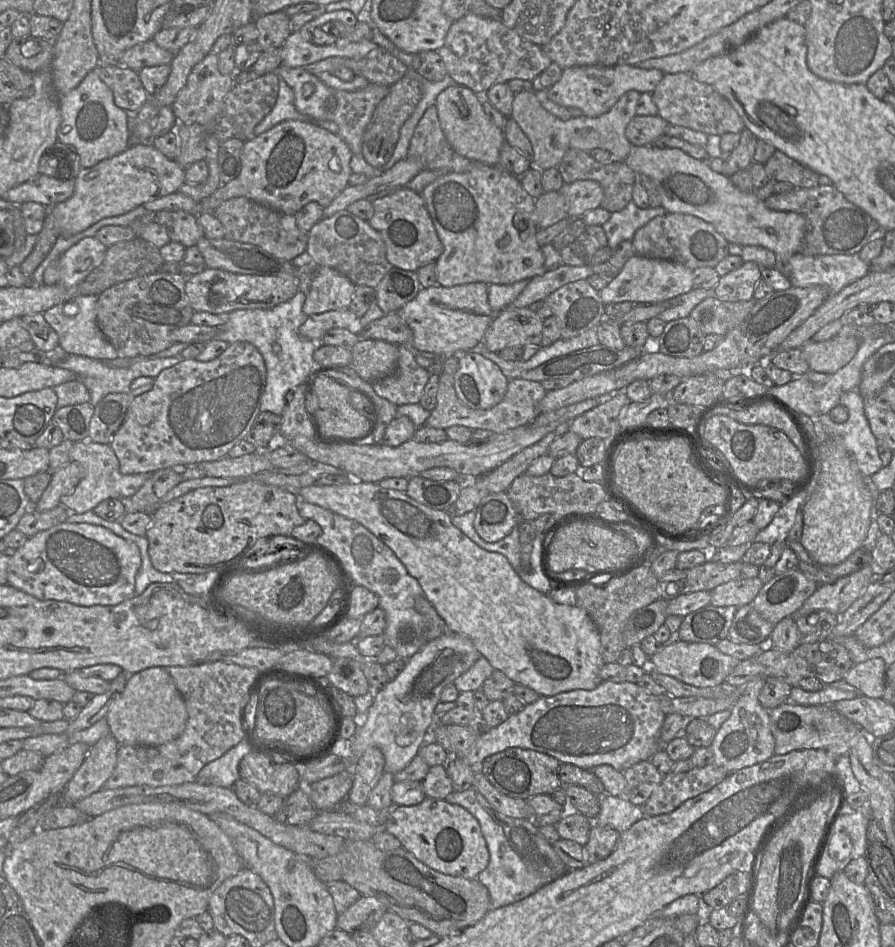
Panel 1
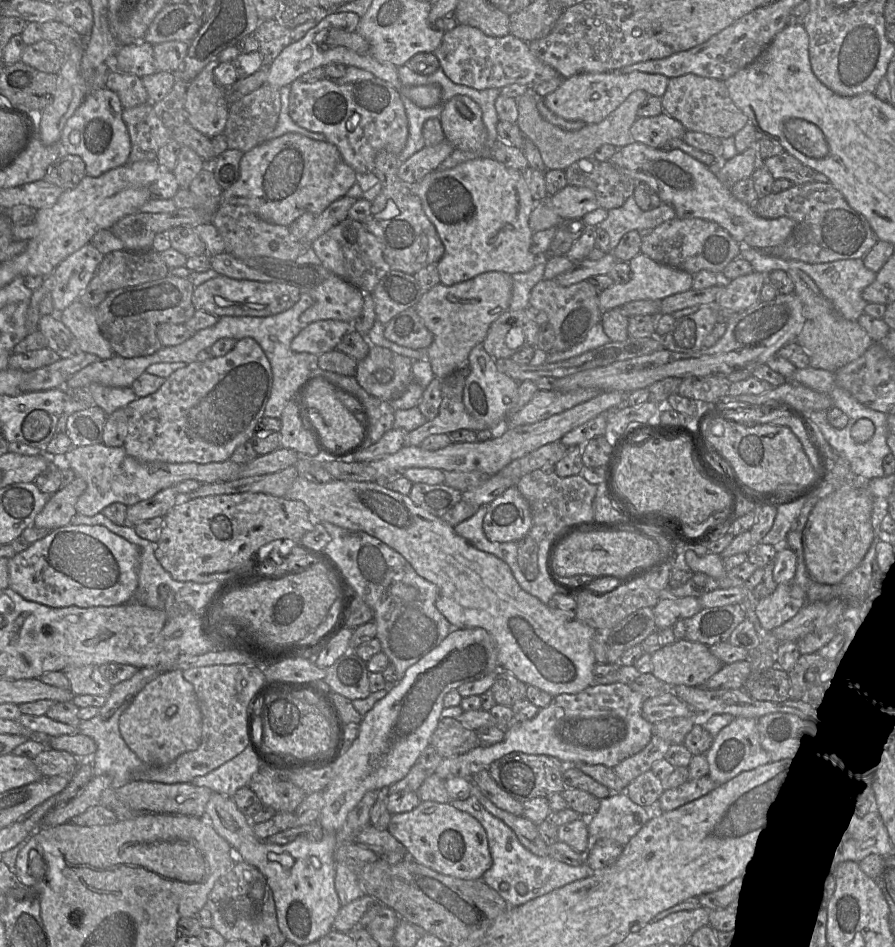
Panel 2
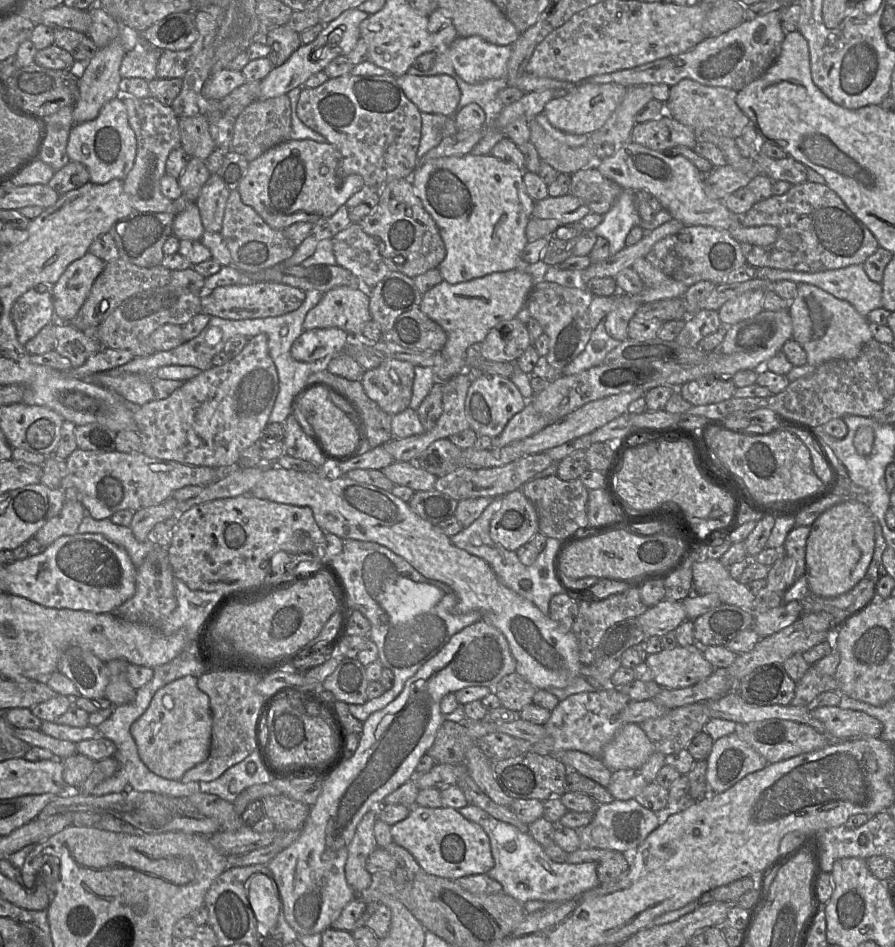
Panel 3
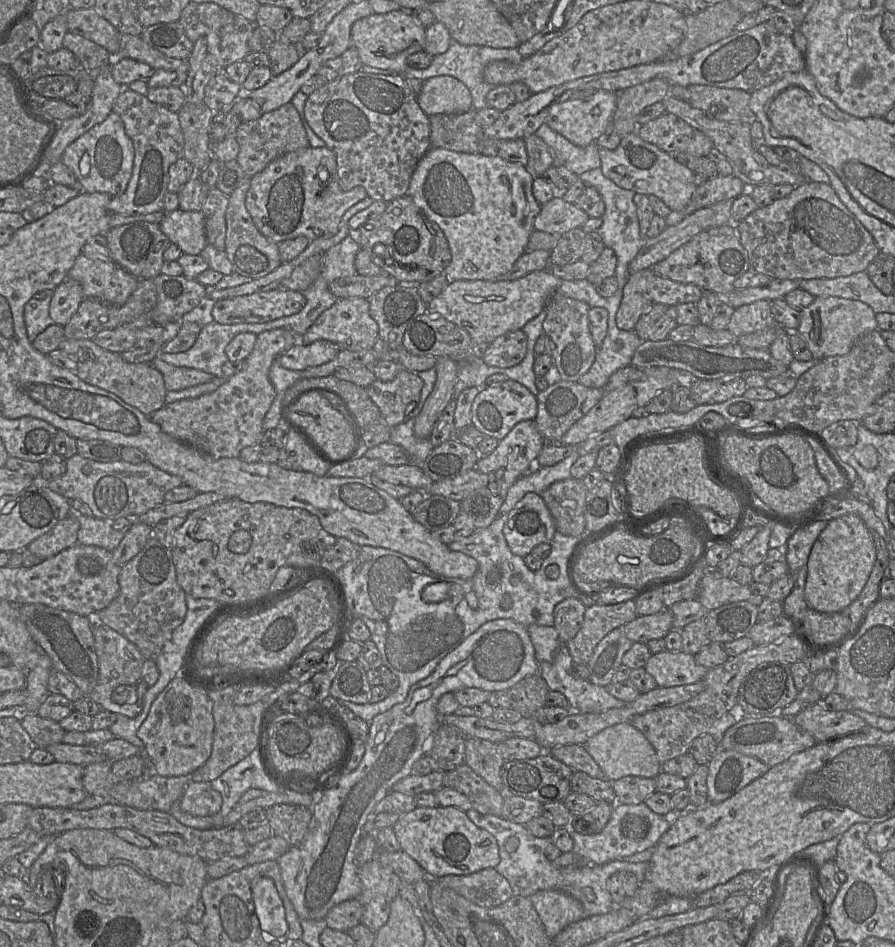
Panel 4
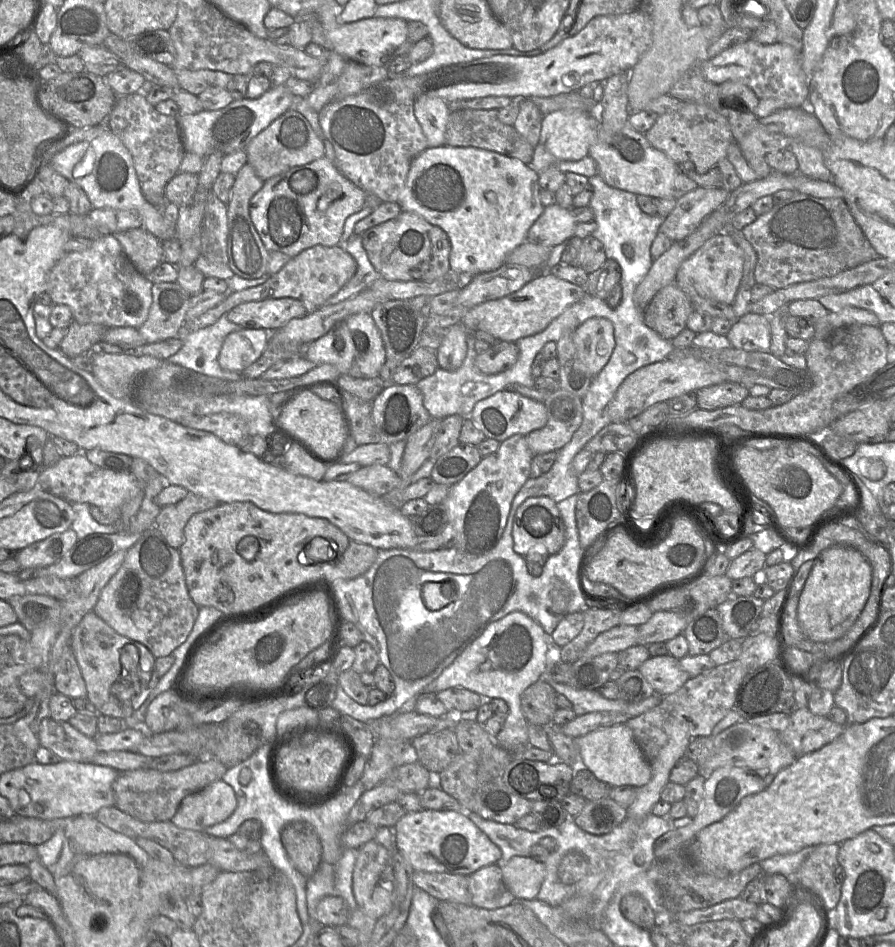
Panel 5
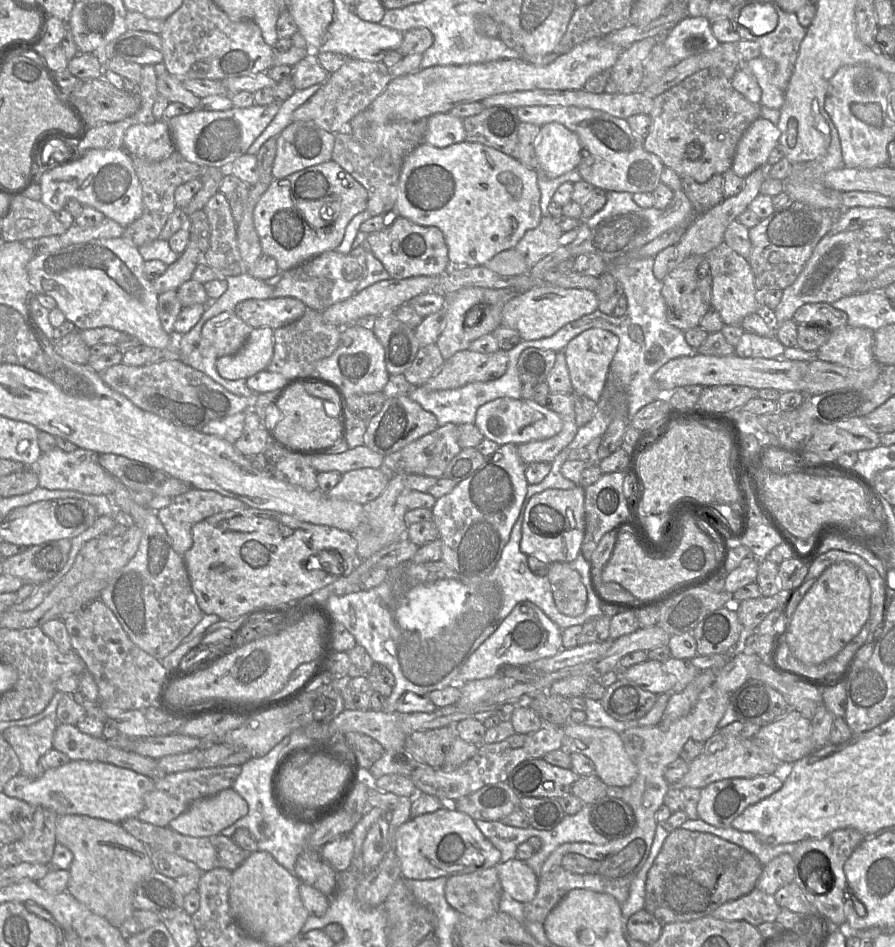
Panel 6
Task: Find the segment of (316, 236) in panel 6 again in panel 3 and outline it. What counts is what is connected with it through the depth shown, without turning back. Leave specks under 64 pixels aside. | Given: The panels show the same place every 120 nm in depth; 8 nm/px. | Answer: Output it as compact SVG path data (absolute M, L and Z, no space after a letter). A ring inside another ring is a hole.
M288 139L249 162L237 189L244 204L252 207L273 229L284 231L297 222L311 222L332 216L364 186L360 175L347 176L341 183L336 170L341 154L336 146L310 139Z

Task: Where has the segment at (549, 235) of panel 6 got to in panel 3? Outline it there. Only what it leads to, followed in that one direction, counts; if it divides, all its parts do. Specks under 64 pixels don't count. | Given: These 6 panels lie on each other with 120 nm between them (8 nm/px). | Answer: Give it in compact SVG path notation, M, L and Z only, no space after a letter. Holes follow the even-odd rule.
M569 193L535 201L532 216L540 219L555 219L563 224L569 224L580 222L590 212L590 208L582 199Z

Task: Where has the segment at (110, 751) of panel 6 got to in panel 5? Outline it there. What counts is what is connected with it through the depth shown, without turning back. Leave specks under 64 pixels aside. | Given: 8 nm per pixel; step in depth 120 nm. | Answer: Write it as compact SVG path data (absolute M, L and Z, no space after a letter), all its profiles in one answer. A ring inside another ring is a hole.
M51 717L41 721L38 738L40 746L63 760L92 763L99 752L95 737L84 735L68 721L56 721Z

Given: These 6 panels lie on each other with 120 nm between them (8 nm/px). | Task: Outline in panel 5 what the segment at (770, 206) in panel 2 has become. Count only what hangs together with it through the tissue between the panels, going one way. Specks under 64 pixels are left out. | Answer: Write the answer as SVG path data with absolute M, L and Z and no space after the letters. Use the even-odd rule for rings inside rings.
M796 192L791 198L774 204L771 210L757 216L754 222L741 231L757 254L754 271L756 283L771 286L774 289L834 276L849 269L846 267L847 254L867 240L844 199L819 198L801 192Z

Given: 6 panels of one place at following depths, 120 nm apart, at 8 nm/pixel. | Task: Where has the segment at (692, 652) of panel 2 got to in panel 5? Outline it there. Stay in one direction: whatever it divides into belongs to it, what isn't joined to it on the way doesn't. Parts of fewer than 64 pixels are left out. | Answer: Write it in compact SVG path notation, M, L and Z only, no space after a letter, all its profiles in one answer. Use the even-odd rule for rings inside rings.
M670 654L650 656L638 670L653 687L655 693L661 696L674 693L690 678L689 674L681 669L679 659Z

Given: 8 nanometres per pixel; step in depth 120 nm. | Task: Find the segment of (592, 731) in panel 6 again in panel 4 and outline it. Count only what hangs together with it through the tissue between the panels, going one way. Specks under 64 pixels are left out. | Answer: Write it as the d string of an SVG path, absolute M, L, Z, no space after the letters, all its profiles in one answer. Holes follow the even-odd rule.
M631 722L605 728L591 737L585 744L586 751L603 771L606 780L614 781L624 776L656 778L662 771L656 752L644 734Z

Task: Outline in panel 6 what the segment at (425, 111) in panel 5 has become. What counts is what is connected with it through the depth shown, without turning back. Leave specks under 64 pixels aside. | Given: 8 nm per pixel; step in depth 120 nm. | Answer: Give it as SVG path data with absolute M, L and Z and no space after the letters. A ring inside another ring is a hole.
M446 112L434 114L427 120L425 143L437 148L445 148L465 141L463 119Z

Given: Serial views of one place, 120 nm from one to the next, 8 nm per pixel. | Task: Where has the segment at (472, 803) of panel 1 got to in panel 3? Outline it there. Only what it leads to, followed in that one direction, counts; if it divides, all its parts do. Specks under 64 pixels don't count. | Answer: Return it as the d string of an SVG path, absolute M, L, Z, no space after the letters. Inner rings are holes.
M471 804L456 810L463 817L484 829L490 839L491 853L495 862L487 875L501 883L504 894L512 896L521 903L529 900L565 902L600 884L597 877L597 862L577 864L554 862L529 833L521 832L515 826L497 820L481 808Z

